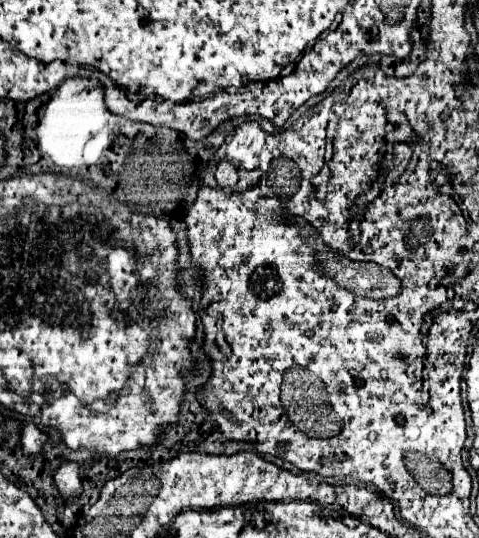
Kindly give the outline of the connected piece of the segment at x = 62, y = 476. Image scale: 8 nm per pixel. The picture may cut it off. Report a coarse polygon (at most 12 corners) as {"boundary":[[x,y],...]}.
{"boundary":[[63,462],[55,486],[65,498],[81,492],[79,466]]}

